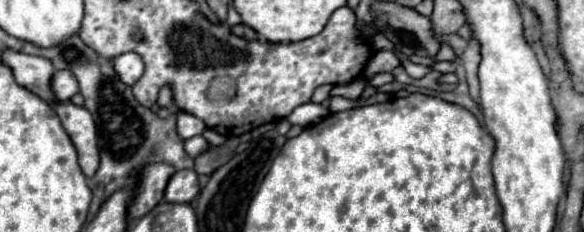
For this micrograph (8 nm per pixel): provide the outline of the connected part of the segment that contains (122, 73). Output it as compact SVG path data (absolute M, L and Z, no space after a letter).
M123 53L115 59L115 69L125 85L135 85L143 73L143 61L141 57L137 57L137 53Z

